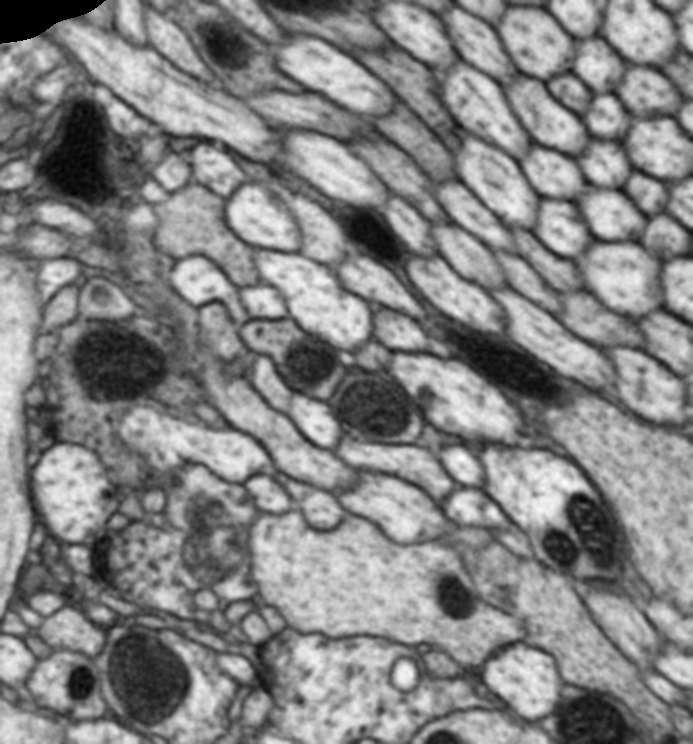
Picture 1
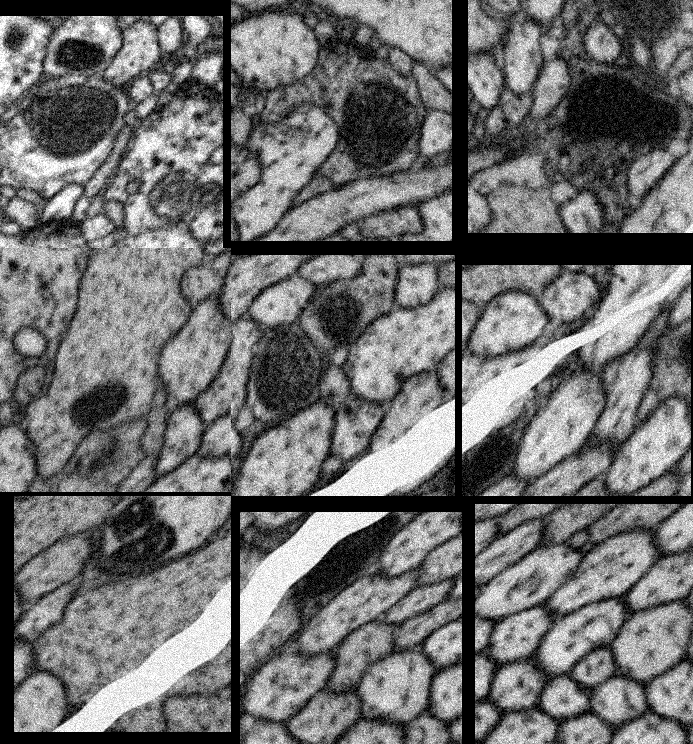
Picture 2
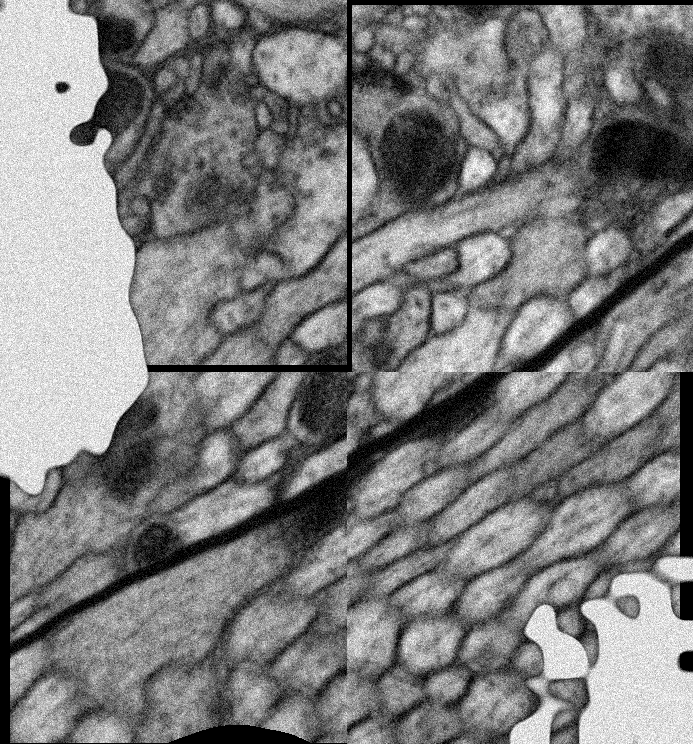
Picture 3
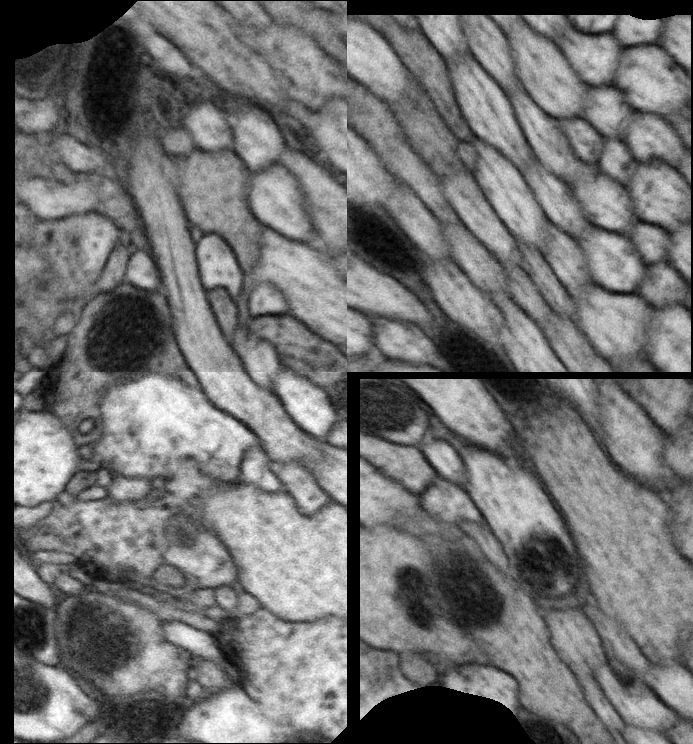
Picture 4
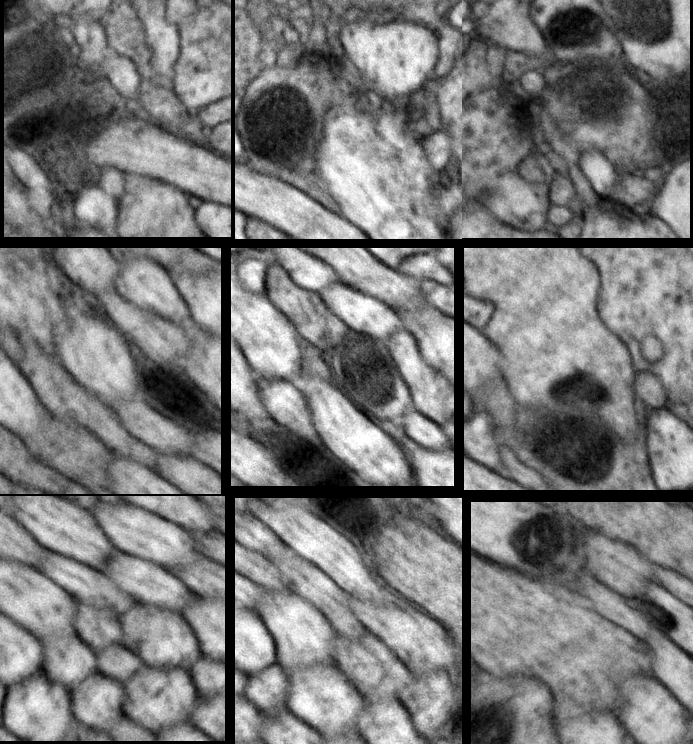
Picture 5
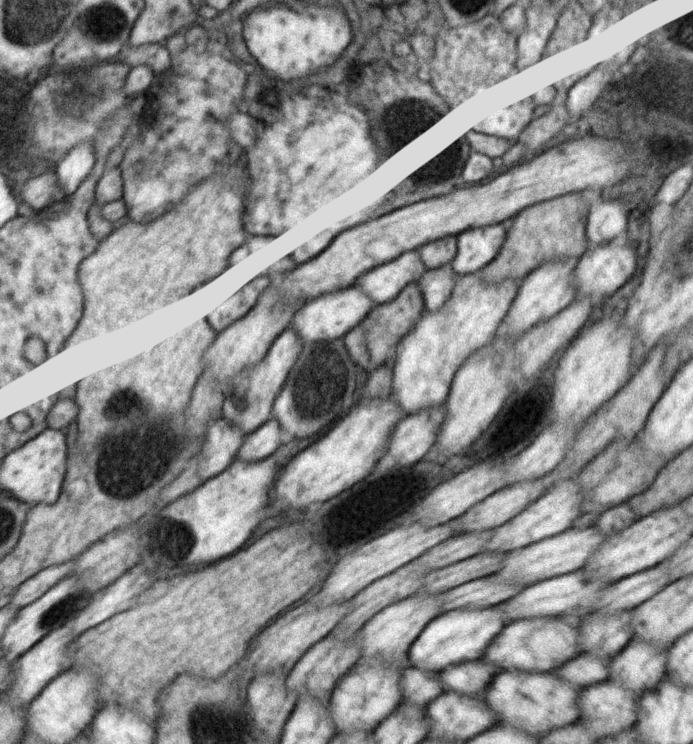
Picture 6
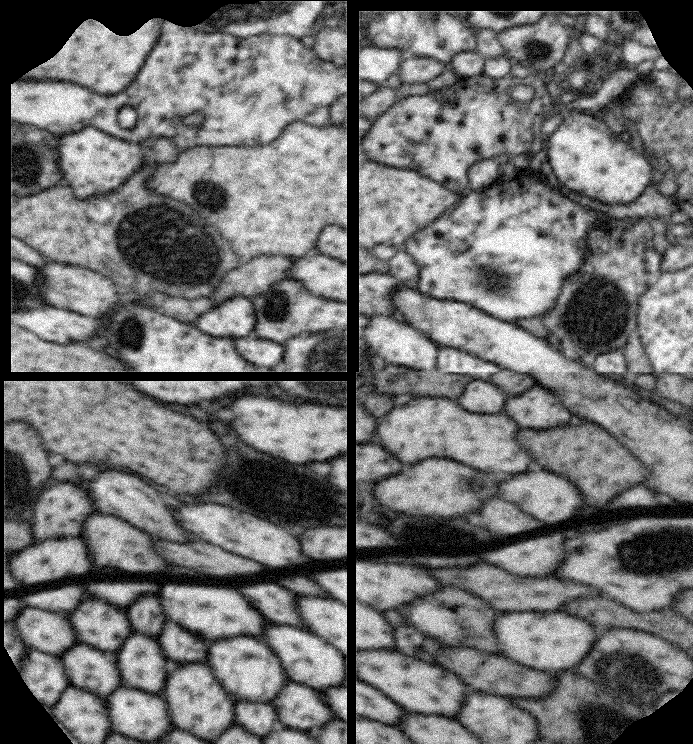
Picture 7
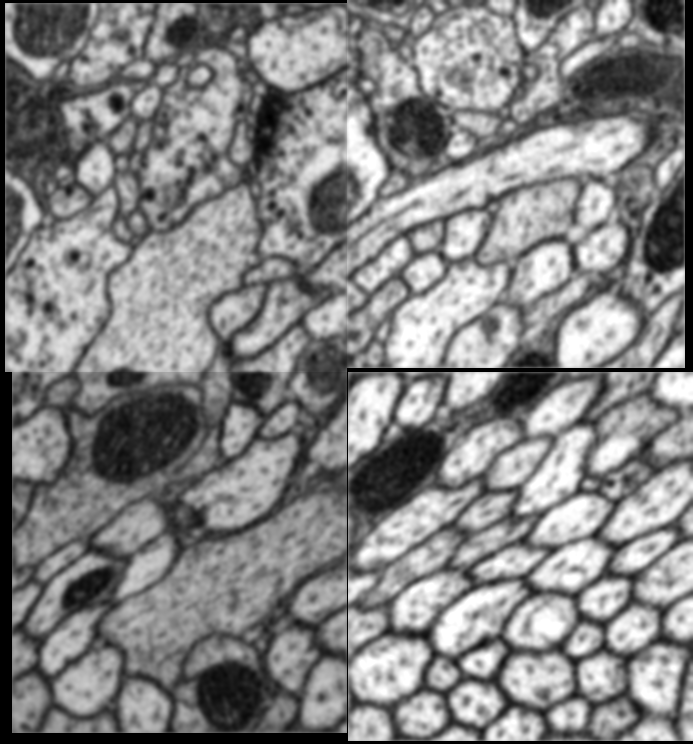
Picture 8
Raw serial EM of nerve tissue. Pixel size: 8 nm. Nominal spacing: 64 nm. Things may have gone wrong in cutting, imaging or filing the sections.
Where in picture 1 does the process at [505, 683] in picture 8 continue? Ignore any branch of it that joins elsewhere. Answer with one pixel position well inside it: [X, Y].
[658, 145]

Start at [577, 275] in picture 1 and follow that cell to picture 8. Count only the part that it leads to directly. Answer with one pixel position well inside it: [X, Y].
[511, 530]

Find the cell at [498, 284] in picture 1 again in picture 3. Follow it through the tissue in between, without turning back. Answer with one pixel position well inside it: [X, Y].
[432, 496]

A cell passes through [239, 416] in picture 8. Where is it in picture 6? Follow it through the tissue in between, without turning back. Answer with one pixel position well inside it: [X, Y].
[222, 443]

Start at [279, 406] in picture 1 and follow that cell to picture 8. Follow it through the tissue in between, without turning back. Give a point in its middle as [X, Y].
[389, 264]

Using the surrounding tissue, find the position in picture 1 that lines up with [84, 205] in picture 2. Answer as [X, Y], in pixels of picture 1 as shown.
[233, 646]

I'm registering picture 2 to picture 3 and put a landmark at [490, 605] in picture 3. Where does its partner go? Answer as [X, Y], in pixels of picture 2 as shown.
[527, 639]

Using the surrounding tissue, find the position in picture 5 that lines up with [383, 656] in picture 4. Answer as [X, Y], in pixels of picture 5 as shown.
[637, 355]

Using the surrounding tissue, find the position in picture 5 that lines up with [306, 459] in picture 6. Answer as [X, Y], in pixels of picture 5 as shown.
[375, 435]

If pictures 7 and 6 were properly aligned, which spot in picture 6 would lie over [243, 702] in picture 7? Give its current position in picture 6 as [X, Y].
[570, 665]

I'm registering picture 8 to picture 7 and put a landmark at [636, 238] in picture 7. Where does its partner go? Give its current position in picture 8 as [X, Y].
[375, 54]

